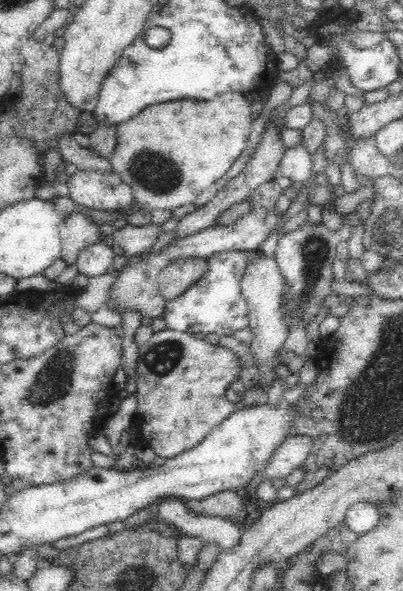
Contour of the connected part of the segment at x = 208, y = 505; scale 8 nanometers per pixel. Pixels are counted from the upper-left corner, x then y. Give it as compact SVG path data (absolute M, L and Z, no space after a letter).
M228 490L202 500L184 501L198 515L219 516L237 521L243 518L246 507L245 499L240 497L235 490Z

